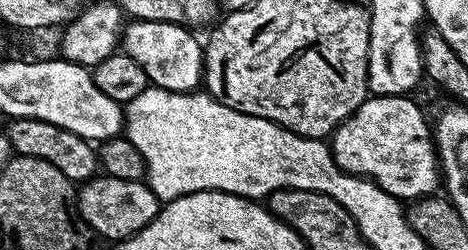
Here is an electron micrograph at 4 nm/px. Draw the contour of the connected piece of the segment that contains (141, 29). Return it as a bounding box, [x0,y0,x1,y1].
[123,20,204,93]

